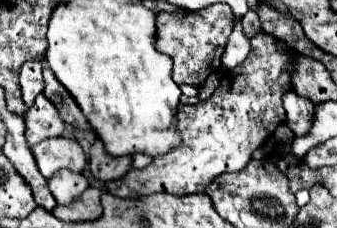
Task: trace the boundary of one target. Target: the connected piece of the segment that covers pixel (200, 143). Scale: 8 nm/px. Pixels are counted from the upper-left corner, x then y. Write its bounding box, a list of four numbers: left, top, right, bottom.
[108,32,292,198]

